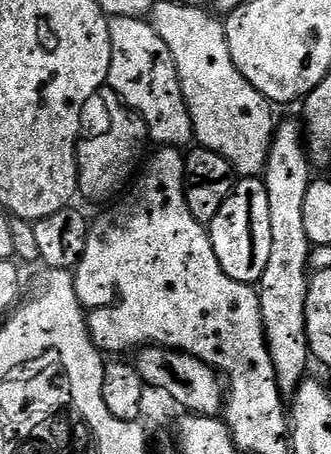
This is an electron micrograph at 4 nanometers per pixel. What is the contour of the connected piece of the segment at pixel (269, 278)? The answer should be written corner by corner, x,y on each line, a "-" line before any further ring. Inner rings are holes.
287,119
284,123
282,120
276,126
267,165
261,176
269,193
273,250
269,252
269,265
265,265
265,273
261,273
257,290
269,357
273,361
279,391
284,397
294,396
303,380
308,378
307,363
312,362
305,333
305,297
313,245
305,233
305,193
309,193
309,185
313,182
313,165
305,146
304,128
300,120
295,119

